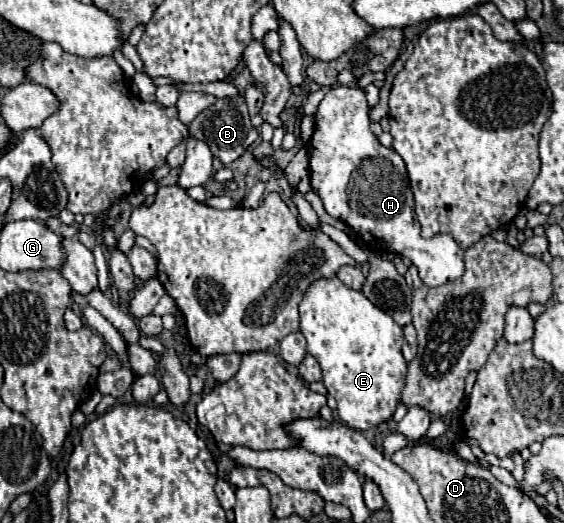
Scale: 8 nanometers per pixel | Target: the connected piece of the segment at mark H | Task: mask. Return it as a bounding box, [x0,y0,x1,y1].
[309,84,463,286]

